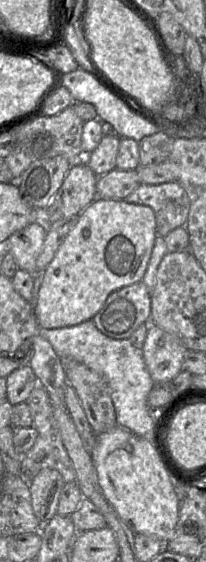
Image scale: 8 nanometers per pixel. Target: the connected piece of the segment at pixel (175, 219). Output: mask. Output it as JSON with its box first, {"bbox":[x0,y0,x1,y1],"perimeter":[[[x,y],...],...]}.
{"bbox":[124,182,190,237],"perimeter":[[[178,182],[156,185],[140,184],[124,201],[146,205],[153,209],[157,236],[165,237],[172,230],[186,226],[190,200]]]}

